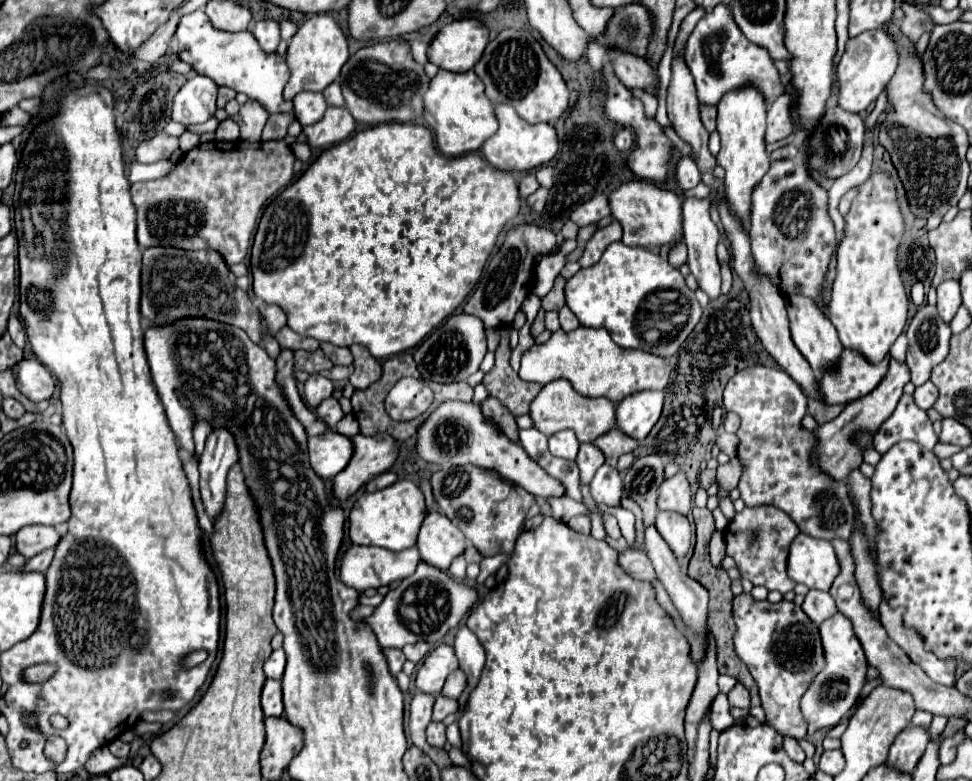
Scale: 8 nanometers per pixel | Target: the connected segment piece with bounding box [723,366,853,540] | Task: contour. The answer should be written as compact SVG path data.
M753 366L737 372L725 386L723 406L741 418L737 456L743 464L739 492L749 508L775 506L783 510L803 534L823 540L847 540L853 526L853 504L845 480L831 480L813 464L815 432L801 426L807 396L781 368Z

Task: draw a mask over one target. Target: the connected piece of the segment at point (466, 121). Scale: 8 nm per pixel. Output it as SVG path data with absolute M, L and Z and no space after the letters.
M439 70L429 82L429 90L423 96L425 112L423 118L431 130L437 134L437 148L445 156L461 156L467 152L477 152L481 144L497 132L497 118L491 100L483 92L483 82L475 72L447 72Z

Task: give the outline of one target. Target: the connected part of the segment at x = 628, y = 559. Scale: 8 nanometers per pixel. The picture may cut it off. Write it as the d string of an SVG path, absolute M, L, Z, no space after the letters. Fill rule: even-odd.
M627 548L627 552L619 554L619 564L623 570L627 570L627 574L631 574L637 580L647 580L647 582L657 580L655 570L651 568L651 560L641 550L635 552L635 550Z

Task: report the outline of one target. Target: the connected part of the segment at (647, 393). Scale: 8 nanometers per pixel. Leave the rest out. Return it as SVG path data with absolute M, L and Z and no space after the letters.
M643 390L627 396L615 410L617 428L635 440L643 440L661 416L663 398L665 392L657 390Z

